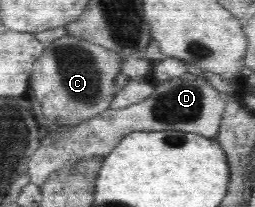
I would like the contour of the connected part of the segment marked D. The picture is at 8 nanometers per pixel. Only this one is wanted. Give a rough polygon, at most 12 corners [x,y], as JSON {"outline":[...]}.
{"outline":[[187,73],[139,103],[57,128],[27,161],[40,188],[133,131],[213,139],[223,93]]}

